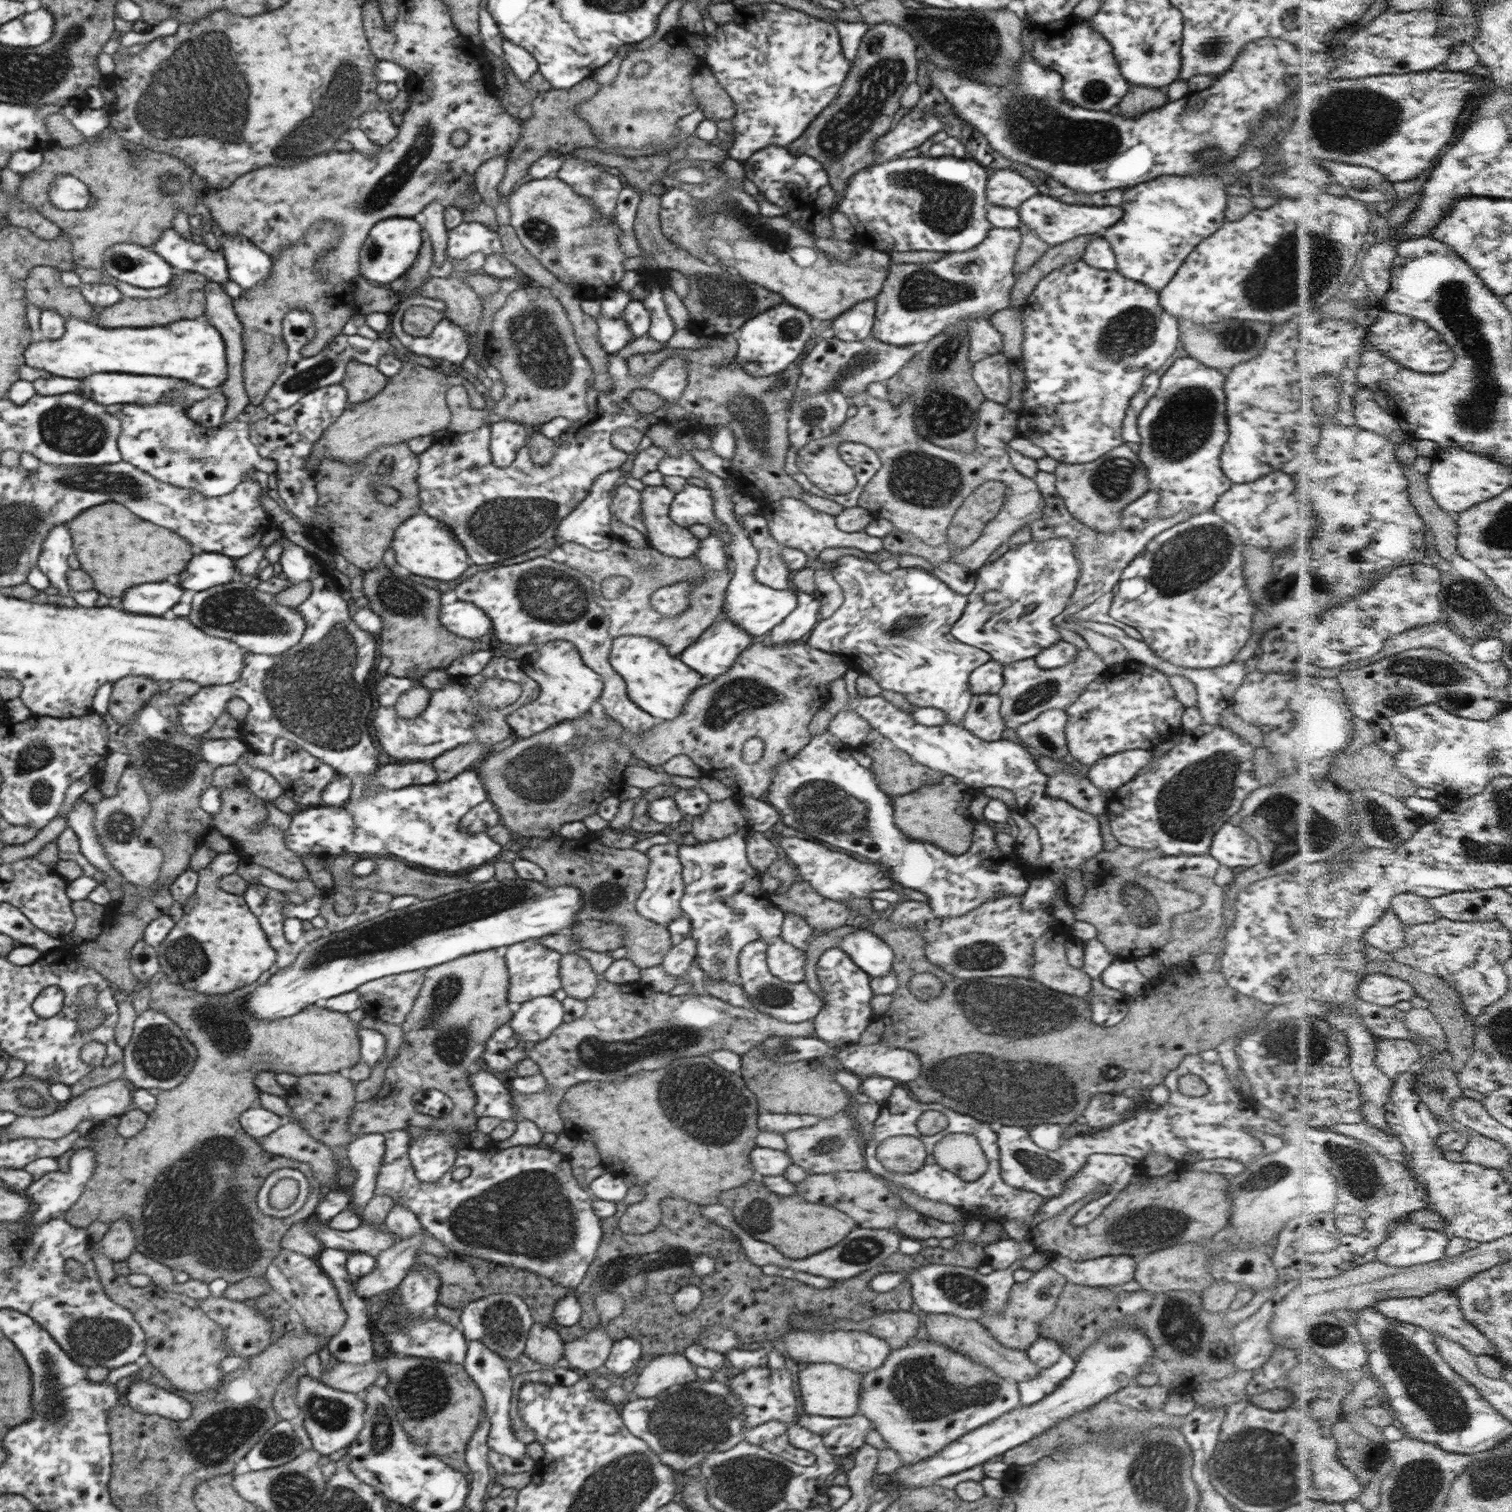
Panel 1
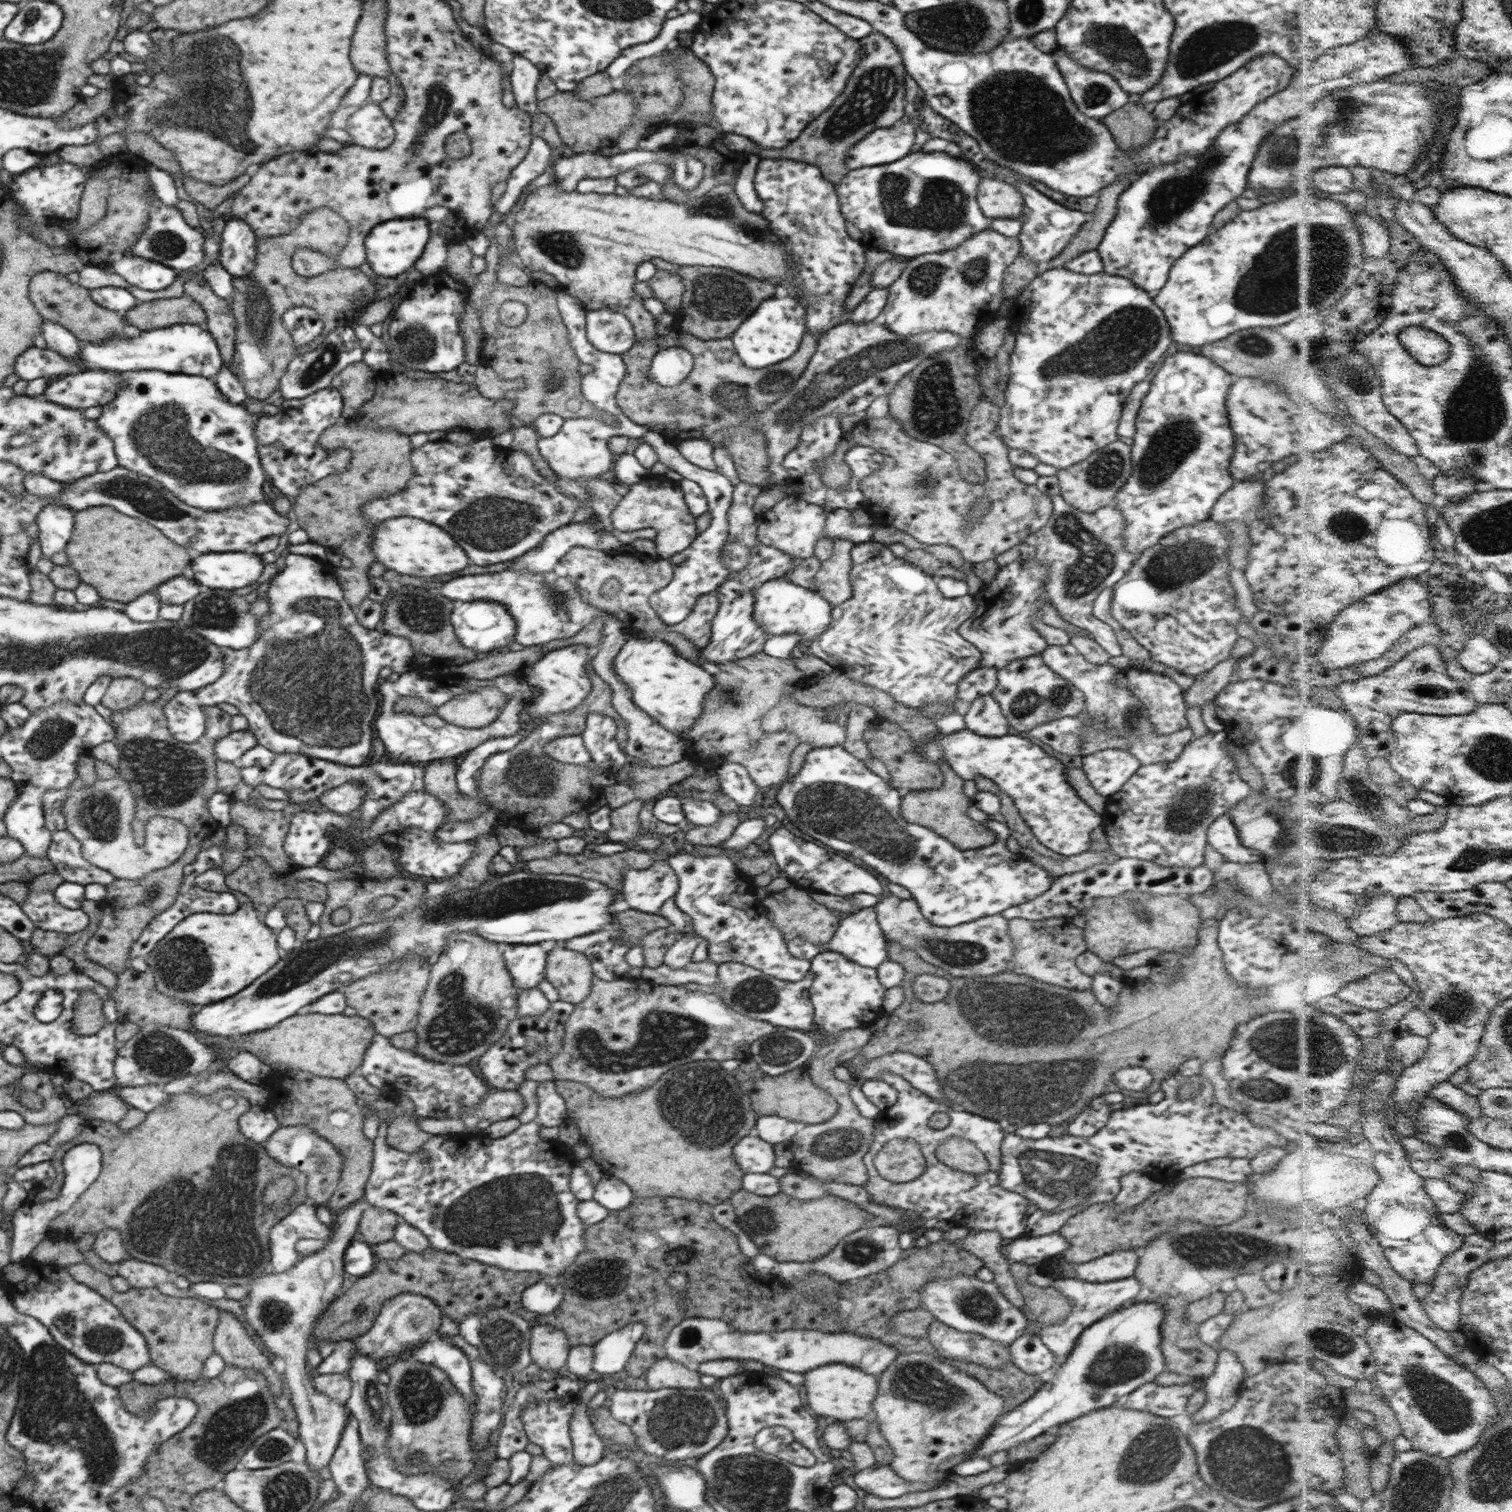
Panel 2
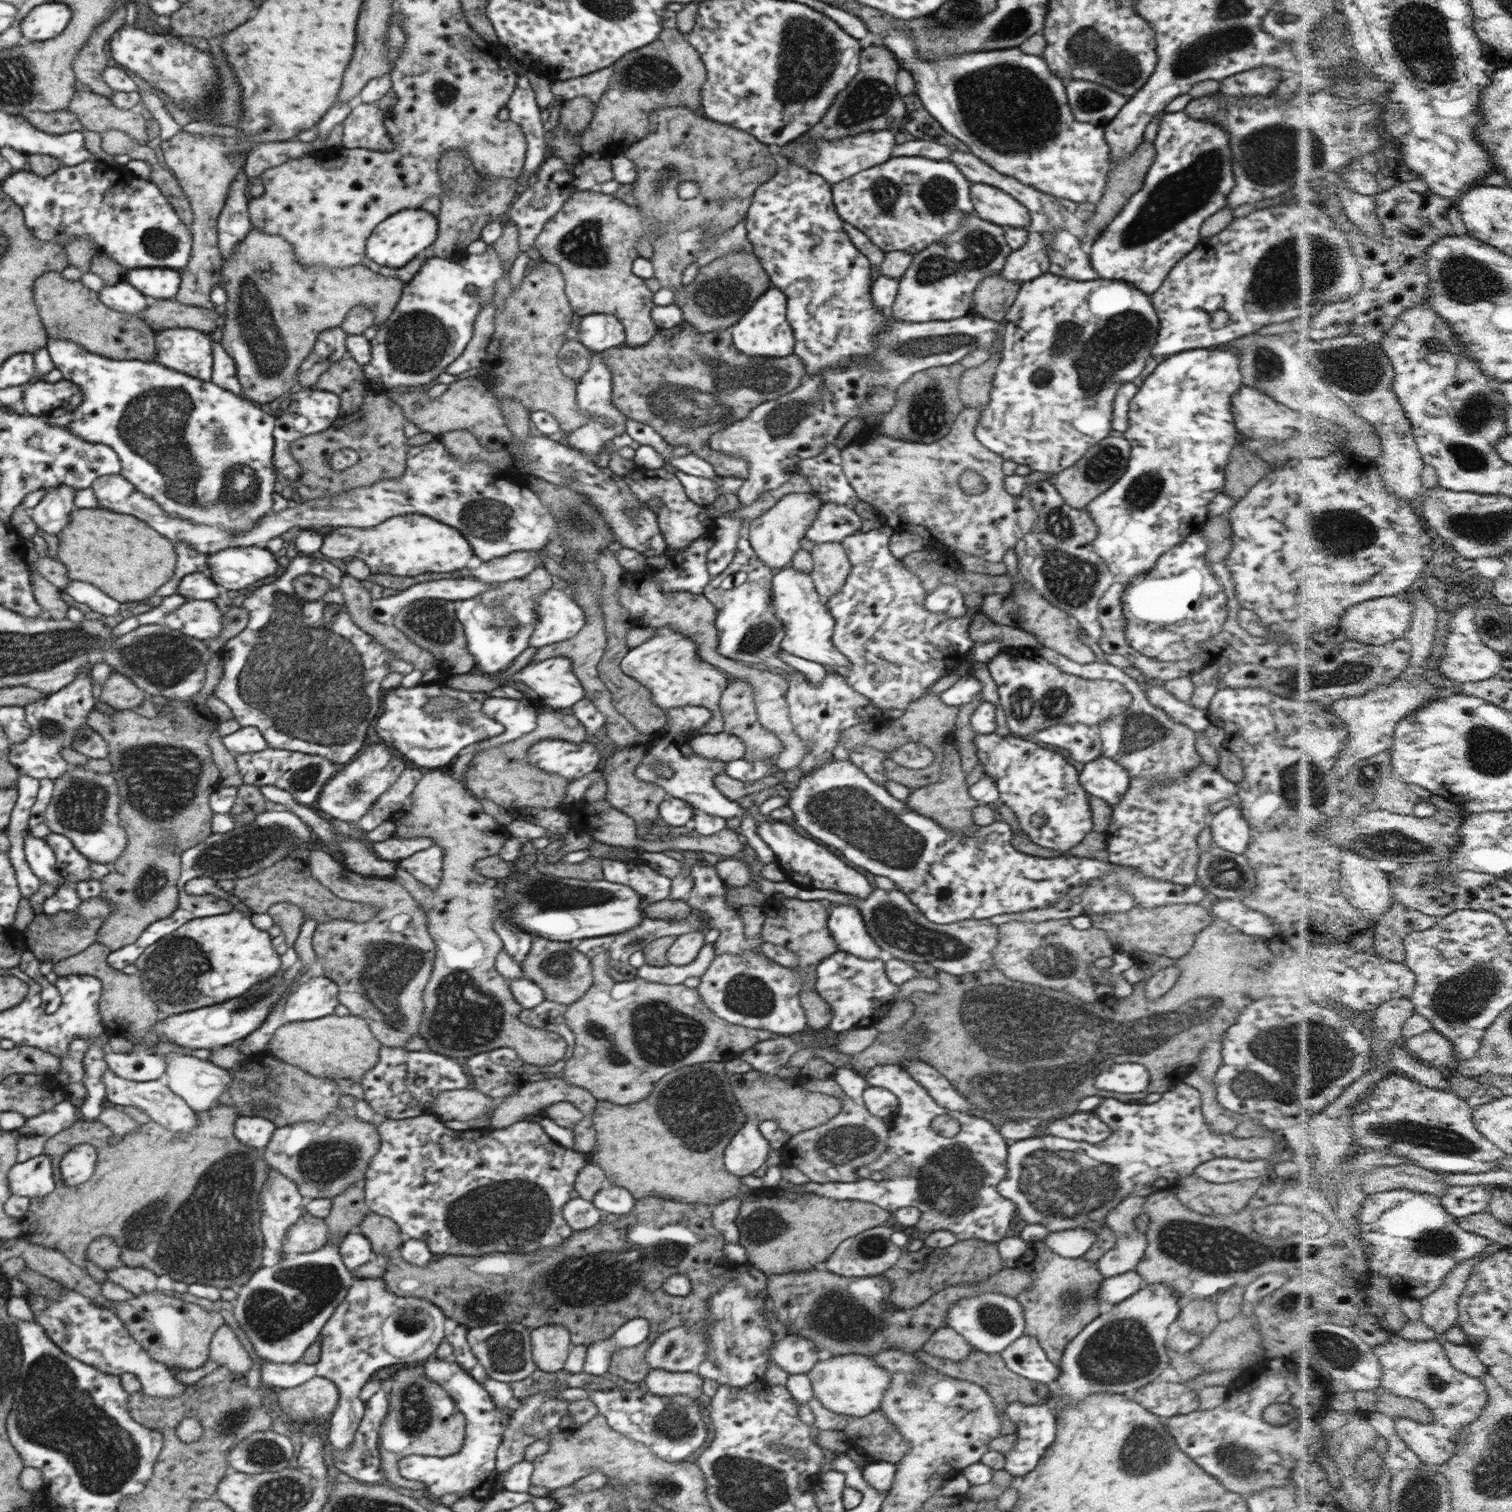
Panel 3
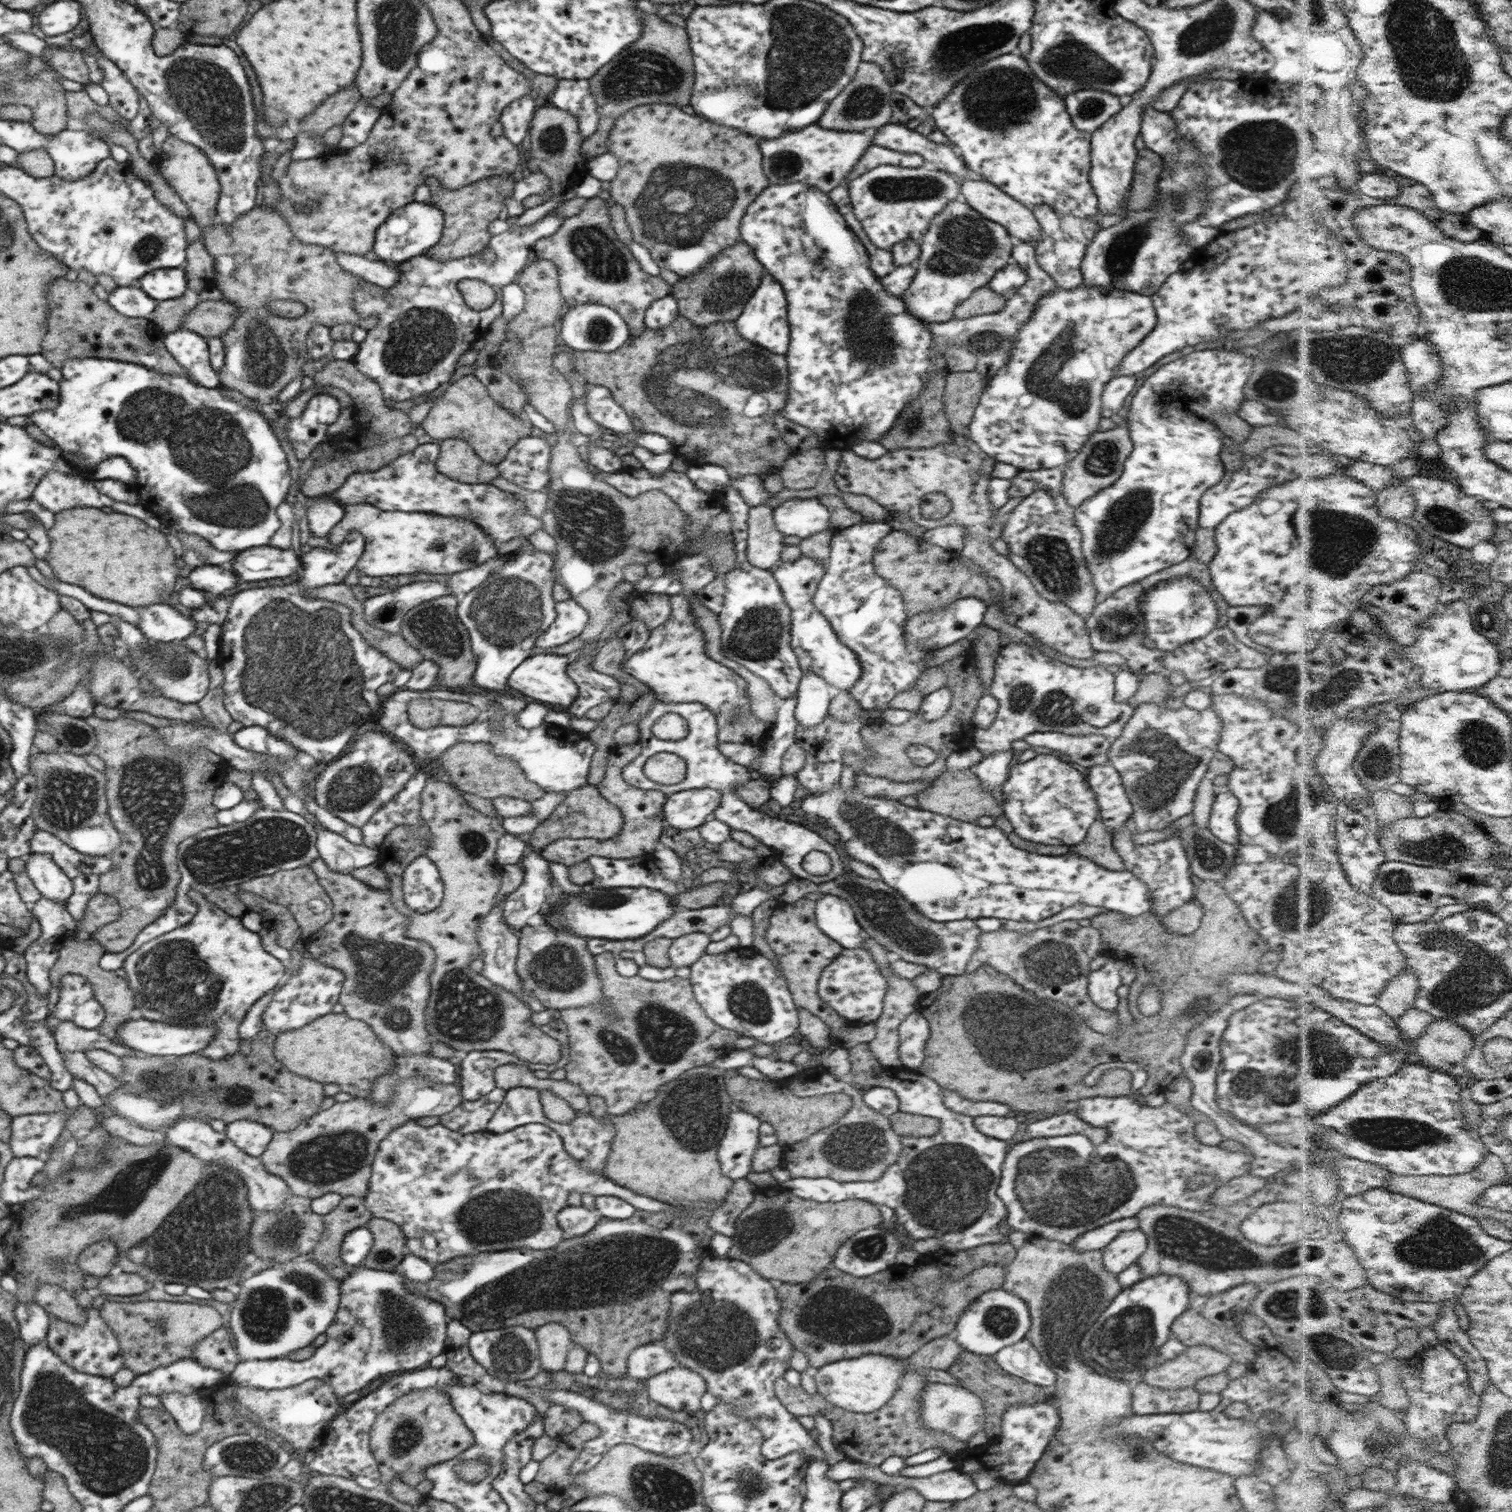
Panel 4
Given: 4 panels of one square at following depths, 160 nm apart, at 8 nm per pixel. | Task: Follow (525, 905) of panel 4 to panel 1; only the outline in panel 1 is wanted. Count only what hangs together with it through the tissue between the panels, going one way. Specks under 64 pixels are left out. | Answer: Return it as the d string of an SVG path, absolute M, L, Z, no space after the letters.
M535 940L517 942L506 947L504 962L508 976L508 1006L514 1013L522 1002L530 998L551 995L561 988L559 976L561 954L542 947Z

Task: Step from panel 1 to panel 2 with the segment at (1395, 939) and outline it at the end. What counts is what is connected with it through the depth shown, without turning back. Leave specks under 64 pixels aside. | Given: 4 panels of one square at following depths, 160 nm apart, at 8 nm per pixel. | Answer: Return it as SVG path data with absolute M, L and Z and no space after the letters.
M1373 894L1367 900L1367 906L1361 908L1358 915L1352 916L1347 925L1360 937L1373 936L1391 930L1398 923L1398 897L1393 894Z

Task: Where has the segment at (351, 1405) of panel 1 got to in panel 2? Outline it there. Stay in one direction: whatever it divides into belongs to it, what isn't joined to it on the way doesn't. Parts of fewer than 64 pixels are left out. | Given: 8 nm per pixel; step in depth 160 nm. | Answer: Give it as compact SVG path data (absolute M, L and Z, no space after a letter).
M364 1199L355 1200L347 1208L338 1212L331 1236L324 1247L311 1254L300 1256L286 1271L262 1274L251 1280L251 1289L242 1300L243 1315L247 1326L255 1330L256 1340L271 1354L283 1360L284 1381L291 1394L290 1412L298 1422L298 1438L305 1449L305 1463L314 1471L322 1484L326 1469L339 1443L348 1411L340 1402L327 1398L313 1389L312 1377L307 1372L306 1354L309 1350L307 1339L311 1337L313 1324L319 1321L331 1301L347 1285L343 1270L345 1247L357 1237L357 1225L361 1212L368 1205Z

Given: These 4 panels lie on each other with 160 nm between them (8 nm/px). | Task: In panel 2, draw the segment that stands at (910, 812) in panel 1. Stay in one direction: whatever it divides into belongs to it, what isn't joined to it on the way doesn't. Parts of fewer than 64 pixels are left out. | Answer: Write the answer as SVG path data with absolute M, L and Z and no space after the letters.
M939 762L937 765L942 772L941 786L901 793L901 818L906 823L917 824L933 831L933 834L945 838L957 850L975 850L993 844L995 842L993 829L969 818L966 814L971 805L971 798L961 791L964 780L961 780L947 763Z

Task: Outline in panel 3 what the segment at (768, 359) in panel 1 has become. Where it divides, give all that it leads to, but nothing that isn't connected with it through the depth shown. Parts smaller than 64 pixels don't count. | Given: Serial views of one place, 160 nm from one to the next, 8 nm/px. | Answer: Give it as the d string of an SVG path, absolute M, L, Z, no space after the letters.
M773 286L764 290L749 307L749 310L730 327L731 342L735 350L751 358L783 358L793 352L794 338L788 319L785 318L785 295Z

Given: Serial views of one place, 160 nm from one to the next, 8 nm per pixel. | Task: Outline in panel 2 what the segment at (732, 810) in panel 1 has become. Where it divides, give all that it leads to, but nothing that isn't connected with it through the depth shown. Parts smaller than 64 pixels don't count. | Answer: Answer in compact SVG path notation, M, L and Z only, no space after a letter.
M740 812L727 813L719 817L717 822L710 826L688 827L685 829L685 842L690 846L719 847L733 835L733 830L741 821Z

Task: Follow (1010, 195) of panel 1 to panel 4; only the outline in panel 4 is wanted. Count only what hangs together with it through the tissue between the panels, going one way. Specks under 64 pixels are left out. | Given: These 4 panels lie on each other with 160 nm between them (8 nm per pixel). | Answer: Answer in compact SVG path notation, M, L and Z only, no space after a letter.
M962 179L959 192L965 202L983 218L1005 227L1009 236L1035 245L1040 226L1026 205L1013 200L996 186L985 180Z

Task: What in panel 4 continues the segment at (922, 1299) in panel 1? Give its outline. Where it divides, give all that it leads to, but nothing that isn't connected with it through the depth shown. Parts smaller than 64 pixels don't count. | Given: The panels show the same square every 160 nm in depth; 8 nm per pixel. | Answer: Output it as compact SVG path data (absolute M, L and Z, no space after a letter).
M1003 1288L993 1289L974 1298L961 1312L952 1336L955 1343L968 1354L991 1357L1001 1349L1024 1339L1029 1326L1030 1316L1025 1301Z

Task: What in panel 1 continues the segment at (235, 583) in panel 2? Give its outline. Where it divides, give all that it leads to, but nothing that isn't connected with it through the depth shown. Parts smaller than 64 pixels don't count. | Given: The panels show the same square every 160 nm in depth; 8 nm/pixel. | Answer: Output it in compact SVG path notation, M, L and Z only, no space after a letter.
M193 552L187 568L179 574L177 584L183 590L201 592L234 580L238 572L234 567L234 559L214 552Z

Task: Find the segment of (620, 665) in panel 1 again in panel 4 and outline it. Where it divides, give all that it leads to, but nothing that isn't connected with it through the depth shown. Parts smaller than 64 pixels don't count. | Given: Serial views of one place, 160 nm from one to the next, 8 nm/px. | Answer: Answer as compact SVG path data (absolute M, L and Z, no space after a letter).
M687 594L668 595L670 614L666 621L652 627L648 639L626 660L621 668L653 692L657 701L699 702L716 718L718 742L745 742L765 745L772 724L760 721L749 708L746 682L725 666L707 658L699 621L689 610Z

